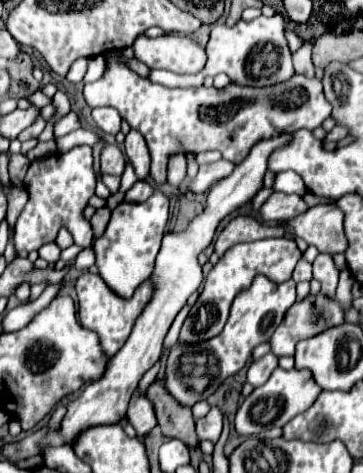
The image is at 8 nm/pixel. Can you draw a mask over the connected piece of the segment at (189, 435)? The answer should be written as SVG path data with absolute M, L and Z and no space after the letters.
M154 381L146 389L146 397L154 403L158 425L162 427L164 437L174 437L184 441L186 445L196 445L198 437L194 431L194 419L192 419L192 409L182 407L168 391L166 391L166 381Z

